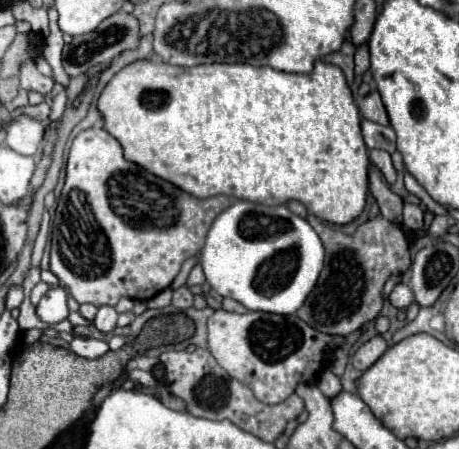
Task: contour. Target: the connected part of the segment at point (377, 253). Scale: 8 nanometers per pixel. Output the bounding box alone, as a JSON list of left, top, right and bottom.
[297,213,411,337]

